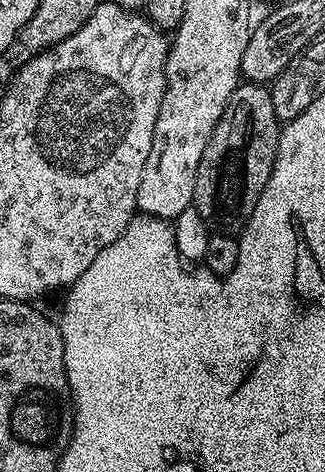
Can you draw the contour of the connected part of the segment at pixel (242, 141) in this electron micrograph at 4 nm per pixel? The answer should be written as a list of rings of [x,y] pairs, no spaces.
[[[241,83],[231,95],[195,175],[193,205],[206,226],[222,234],[237,235],[251,219],[277,158],[282,122],[277,120],[269,89],[261,83]]]

